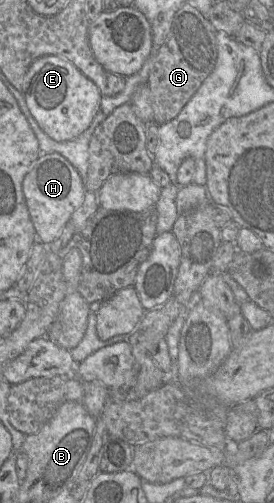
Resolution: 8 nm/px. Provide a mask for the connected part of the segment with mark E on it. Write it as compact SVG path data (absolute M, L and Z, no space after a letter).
M59 56L35 60L25 75L21 93L40 128L57 142L70 141L82 134L100 110L102 99L97 85Z

